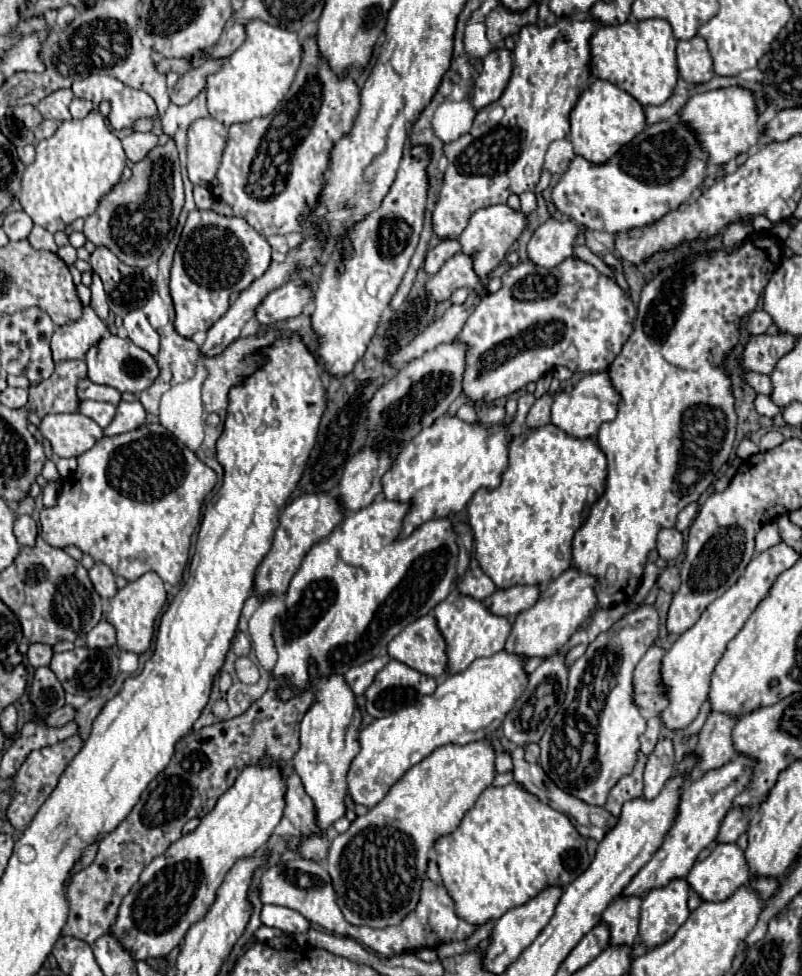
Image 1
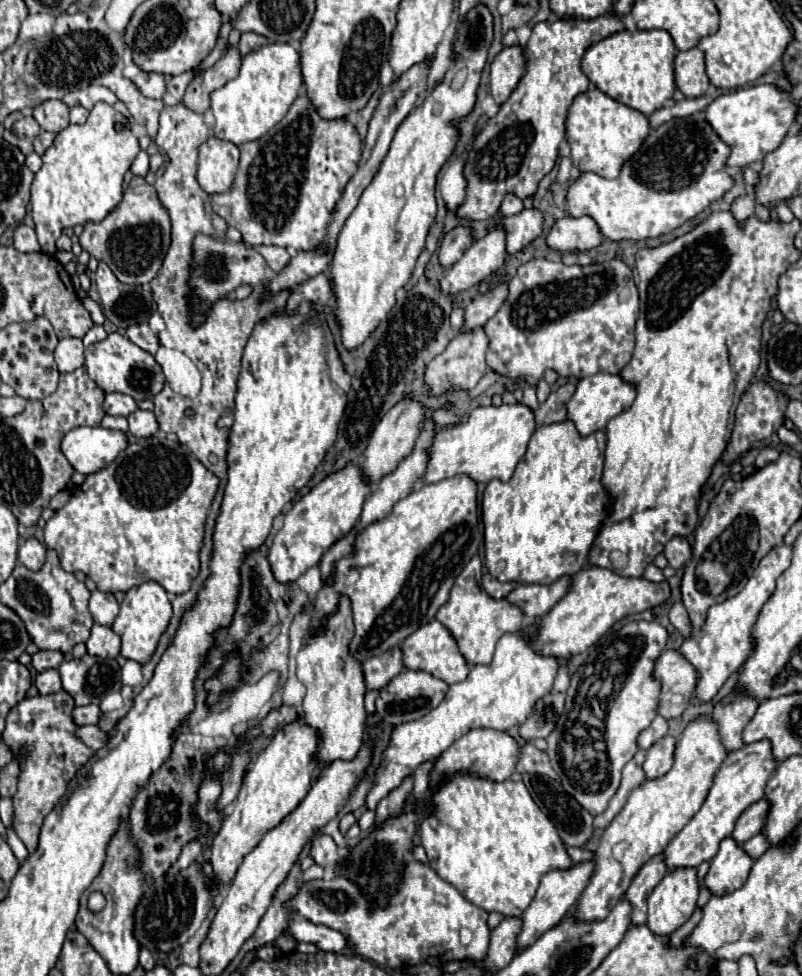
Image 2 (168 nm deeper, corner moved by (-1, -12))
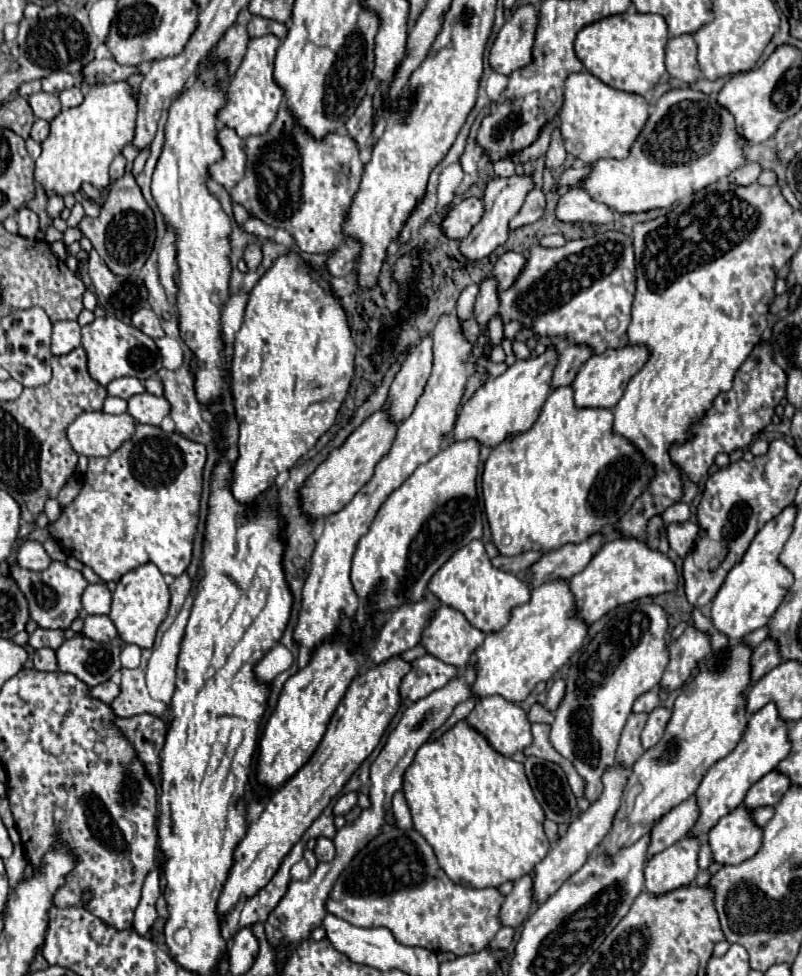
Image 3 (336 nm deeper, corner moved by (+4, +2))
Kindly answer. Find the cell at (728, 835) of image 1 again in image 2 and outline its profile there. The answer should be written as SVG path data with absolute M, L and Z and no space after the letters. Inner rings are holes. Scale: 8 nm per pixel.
M758 800L756 804L752 804L736 822L736 828L732 832L732 838L742 844L746 840L750 840L752 836L756 836L758 832L762 832L764 828L764 820L768 816L768 800Z

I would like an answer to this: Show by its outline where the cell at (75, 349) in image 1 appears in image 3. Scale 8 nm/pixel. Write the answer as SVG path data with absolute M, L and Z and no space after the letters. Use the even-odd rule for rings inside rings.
M55 322L53 324L51 352L55 356L69 354L79 344L81 344L81 326L77 322Z

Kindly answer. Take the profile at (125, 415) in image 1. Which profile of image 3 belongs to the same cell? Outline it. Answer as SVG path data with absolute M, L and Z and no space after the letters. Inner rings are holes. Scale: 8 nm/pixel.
M137 394L127 400L129 408L127 412L133 416L135 422L139 424L153 424L159 426L161 420L169 414L167 400L163 396L153 396L153 394Z

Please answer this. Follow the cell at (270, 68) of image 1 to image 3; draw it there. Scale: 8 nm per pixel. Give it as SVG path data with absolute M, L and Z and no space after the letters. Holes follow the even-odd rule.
M273 34L251 38L245 58L227 86L227 104L217 112L217 120L223 122L227 128L233 128L241 138L263 134L263 130L267 130L267 126L275 120L275 114L283 100L283 88L273 78L273 62L279 44L281 40Z

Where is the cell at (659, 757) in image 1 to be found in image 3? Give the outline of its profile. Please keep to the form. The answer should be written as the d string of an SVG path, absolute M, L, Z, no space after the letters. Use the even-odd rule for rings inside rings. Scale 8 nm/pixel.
M659 706L659 710L653 710L649 714L649 720L641 732L641 744L645 750L653 748L659 742L659 738L663 738L663 732L665 732L669 718L671 718L671 712L663 706Z

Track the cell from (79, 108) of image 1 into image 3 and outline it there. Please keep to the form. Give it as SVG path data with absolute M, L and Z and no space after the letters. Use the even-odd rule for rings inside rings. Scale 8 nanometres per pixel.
M69 88L69 90L63 90L59 94L59 98L61 98L61 104L65 108L73 108L73 106L79 106L83 102L83 92L79 88Z

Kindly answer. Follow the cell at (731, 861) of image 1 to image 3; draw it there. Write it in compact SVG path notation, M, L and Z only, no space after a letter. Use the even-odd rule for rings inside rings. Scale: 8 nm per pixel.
M739 806L711 828L709 846L717 864L741 864L761 848L761 828L751 822L751 812Z

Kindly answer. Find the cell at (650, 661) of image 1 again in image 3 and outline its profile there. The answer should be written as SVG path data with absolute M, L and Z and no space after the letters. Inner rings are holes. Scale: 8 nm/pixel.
M689 626L677 640L671 640L667 644L667 650L669 664L659 682L659 688L673 692L679 690L689 680L693 668L703 658L707 658L707 654L711 654L711 644L703 632L697 632L693 626Z

